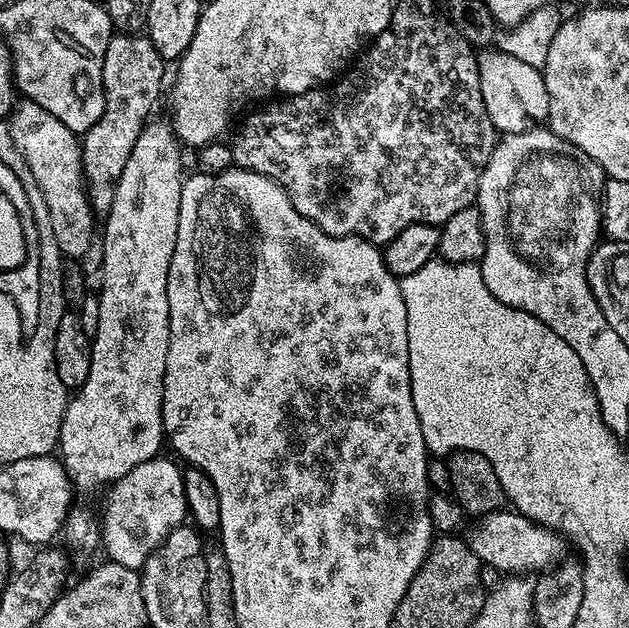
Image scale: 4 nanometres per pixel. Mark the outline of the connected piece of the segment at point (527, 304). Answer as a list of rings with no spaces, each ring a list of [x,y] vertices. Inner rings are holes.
[[[537,125],[522,133],[505,135],[497,142],[488,164],[484,167],[484,172],[480,174],[475,206],[480,212],[480,220],[484,226],[484,258],[479,260],[478,266],[486,281],[486,289],[490,289],[490,293],[498,302],[530,313],[542,320],[554,333],[560,332],[560,225],[568,225],[568,231],[572,235],[572,209],[582,209],[582,203],[602,203],[605,178],[604,170],[593,159],[574,145],[570,145],[570,141],[555,135],[547,126]]]

